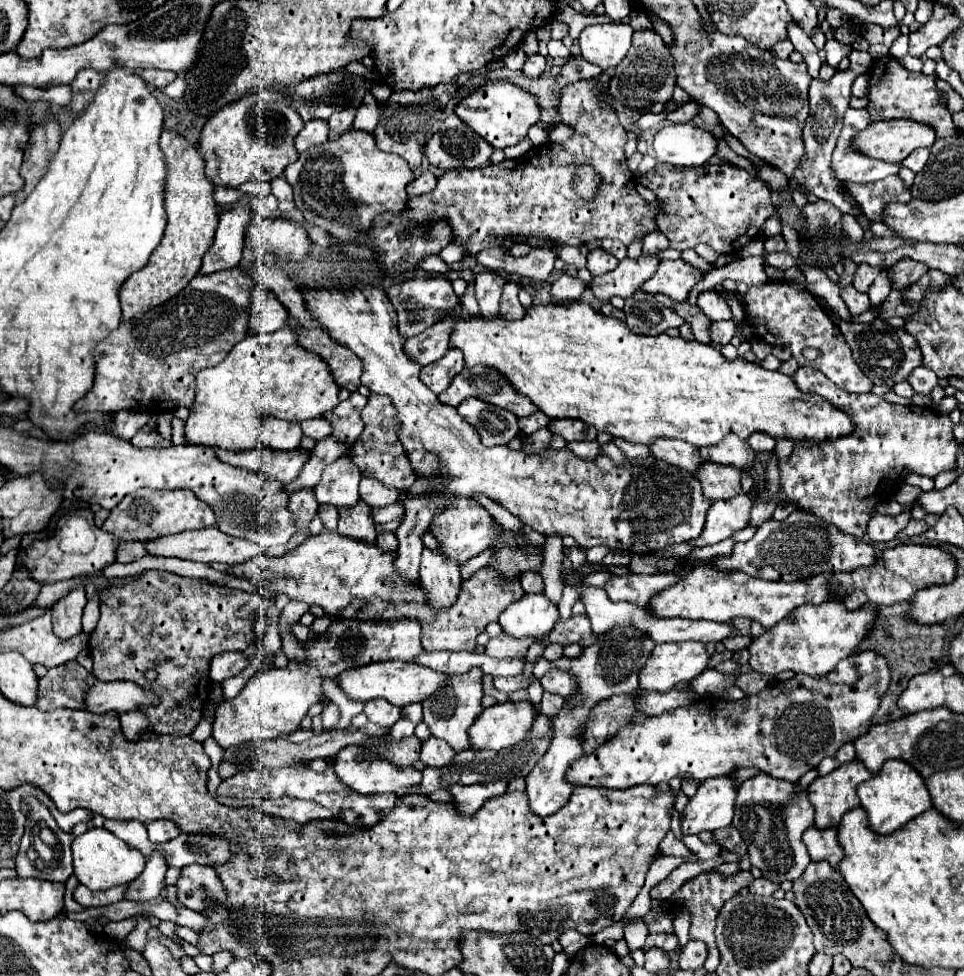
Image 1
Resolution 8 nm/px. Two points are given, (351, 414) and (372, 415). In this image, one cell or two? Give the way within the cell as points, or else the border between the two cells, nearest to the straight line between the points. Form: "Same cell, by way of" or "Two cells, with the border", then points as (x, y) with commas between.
Two cells, with the border (349, 447), (355, 444), (355, 441), (359, 439), (361, 433), (363, 432), (364, 423), (361, 417), (361, 413), (362, 410), (365, 408), (368, 397)

